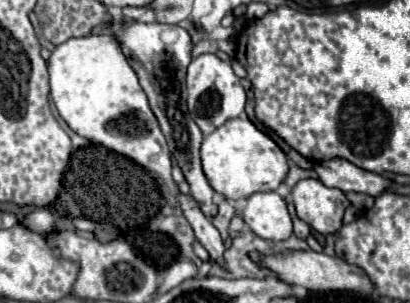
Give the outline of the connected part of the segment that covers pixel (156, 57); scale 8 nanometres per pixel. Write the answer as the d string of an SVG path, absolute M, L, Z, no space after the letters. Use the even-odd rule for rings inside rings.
M115 22L109 30L113 36L117 36L123 42L123 52L127 54L131 66L135 68L139 82L149 98L151 110L157 116L161 130L167 138L169 150L177 162L177 166L183 170L185 182L189 184L189 194L197 198L197 204L201 210L205 210L207 218L213 218L217 214L217 204L213 202L215 190L209 186L203 168L201 168L201 156L199 156L199 146L203 142L203 134L199 126L191 120L189 110L185 106L187 90L185 90L185 72L191 62L191 36L187 30L179 26L169 26L169 24L159 24L159 22L129 22L121 24Z

